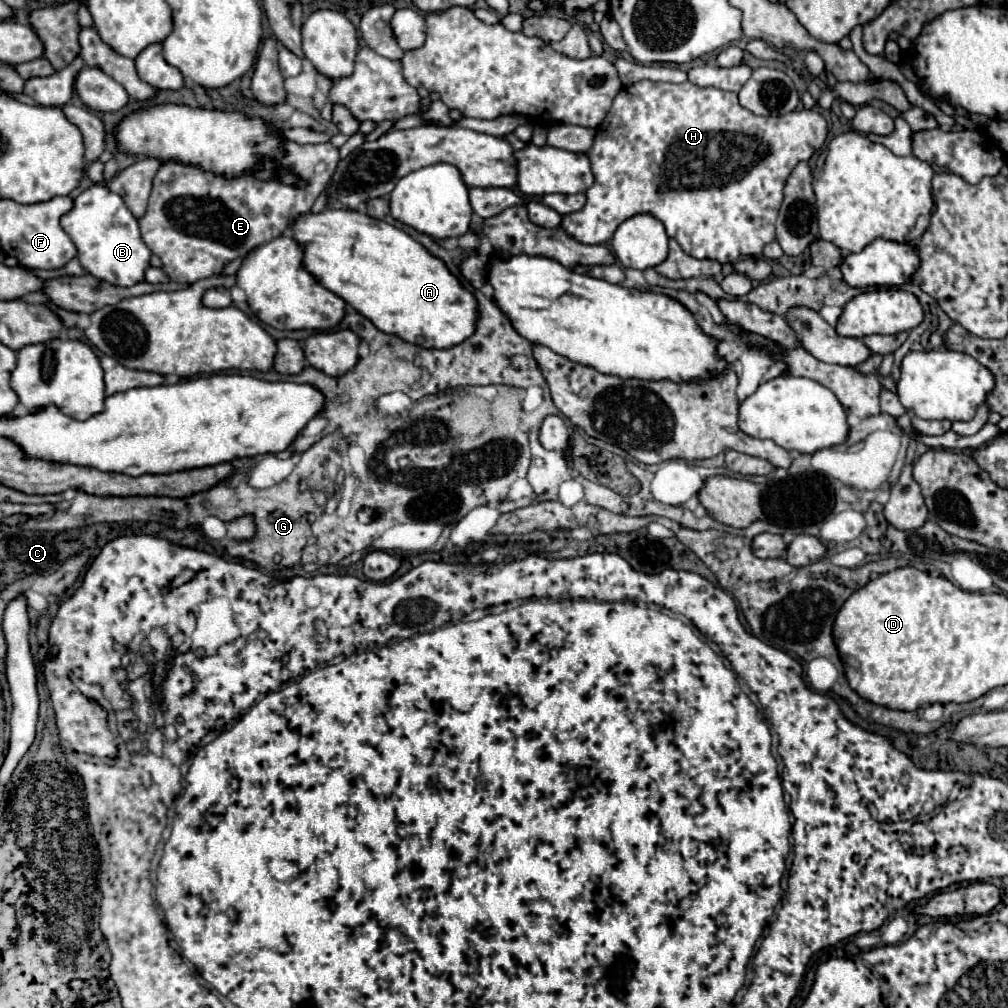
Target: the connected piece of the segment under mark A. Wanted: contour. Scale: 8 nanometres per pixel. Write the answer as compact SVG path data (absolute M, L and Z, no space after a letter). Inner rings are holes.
M325 210L299 216L293 224L293 238L305 250L305 268L333 294L343 298L359 314L369 318L381 332L401 336L401 340L421 348L453 348L477 328L477 300L449 272L445 262L427 252L407 232L357 210Z

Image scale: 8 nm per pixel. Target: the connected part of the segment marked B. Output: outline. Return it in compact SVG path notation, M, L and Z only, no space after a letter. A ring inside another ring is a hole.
M93 184L77 194L73 198L73 208L61 216L61 228L73 240L77 260L89 274L117 286L133 286L143 280L143 274L149 268L151 250L141 238L135 216L129 212L121 196L109 192L107 186Z

